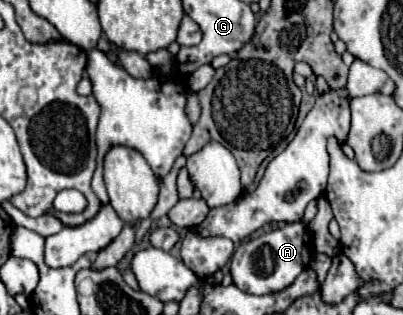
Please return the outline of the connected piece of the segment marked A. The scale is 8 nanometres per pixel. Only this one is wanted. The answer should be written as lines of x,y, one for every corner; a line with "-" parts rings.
292,222
284,228
266,232
258,238
244,242
232,256
230,274
234,284
250,294
270,294
280,292
290,286
296,276
308,266
312,258
312,236
304,222

